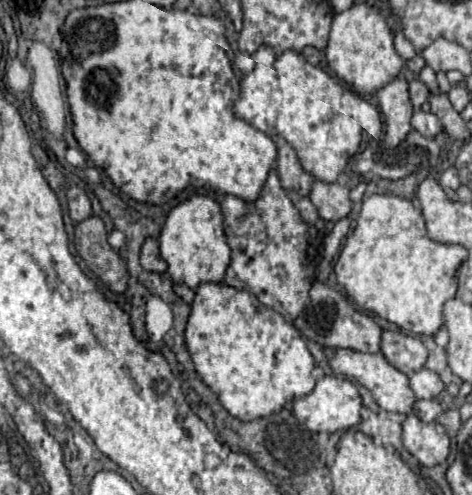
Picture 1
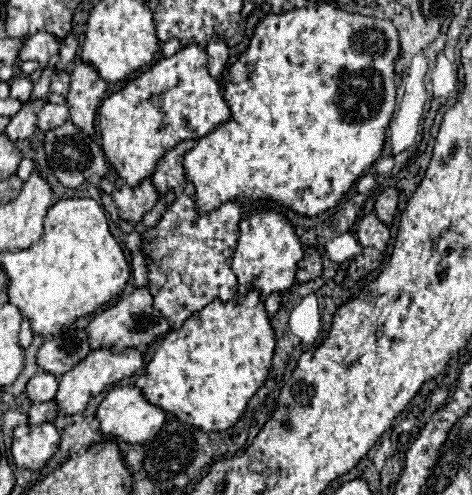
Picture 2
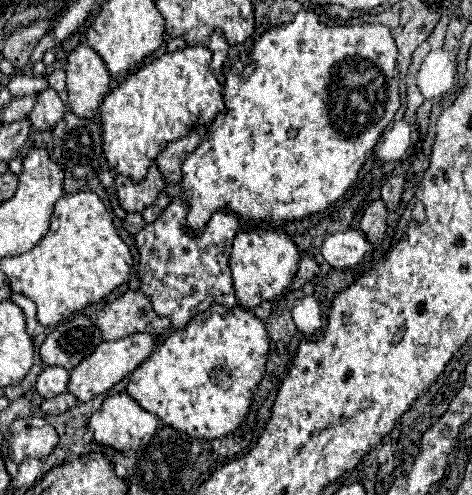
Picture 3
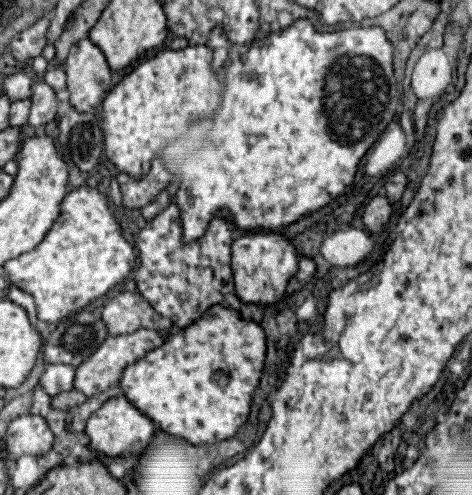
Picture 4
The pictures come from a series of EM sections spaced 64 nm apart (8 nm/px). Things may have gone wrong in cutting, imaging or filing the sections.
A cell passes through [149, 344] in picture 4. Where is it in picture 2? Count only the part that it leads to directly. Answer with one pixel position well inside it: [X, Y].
[102, 368]

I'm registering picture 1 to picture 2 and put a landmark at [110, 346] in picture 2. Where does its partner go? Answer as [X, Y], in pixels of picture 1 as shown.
[352, 340]

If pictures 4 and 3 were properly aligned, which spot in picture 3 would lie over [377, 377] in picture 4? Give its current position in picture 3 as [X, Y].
[377, 377]

